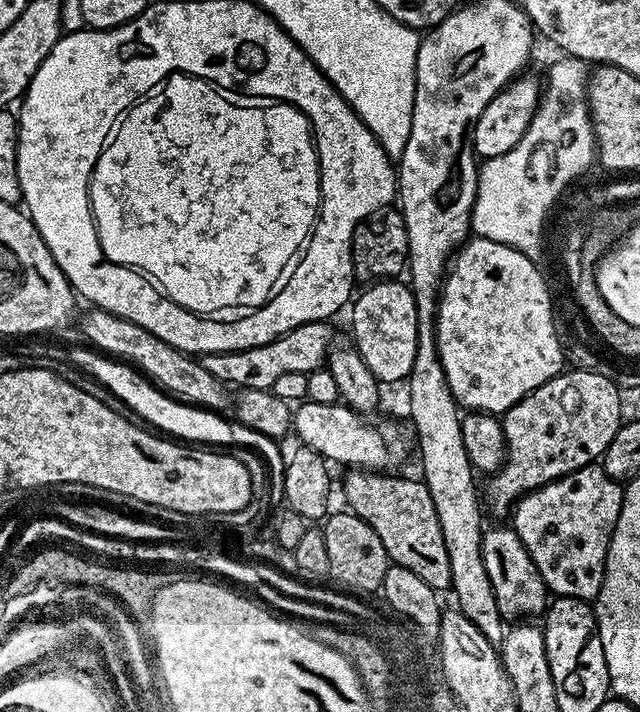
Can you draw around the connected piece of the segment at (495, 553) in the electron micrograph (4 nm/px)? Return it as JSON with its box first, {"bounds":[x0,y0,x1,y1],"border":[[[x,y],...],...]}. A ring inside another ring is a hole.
{"bounds":[482,527,550,622],"border":[[[515,527],[492,528],[484,532],[482,562],[486,566],[486,578],[490,578],[498,610],[505,621],[520,622],[525,618],[536,618],[547,609],[550,603],[548,587],[538,566],[534,566],[530,554],[525,550],[524,543],[518,538]]]}

